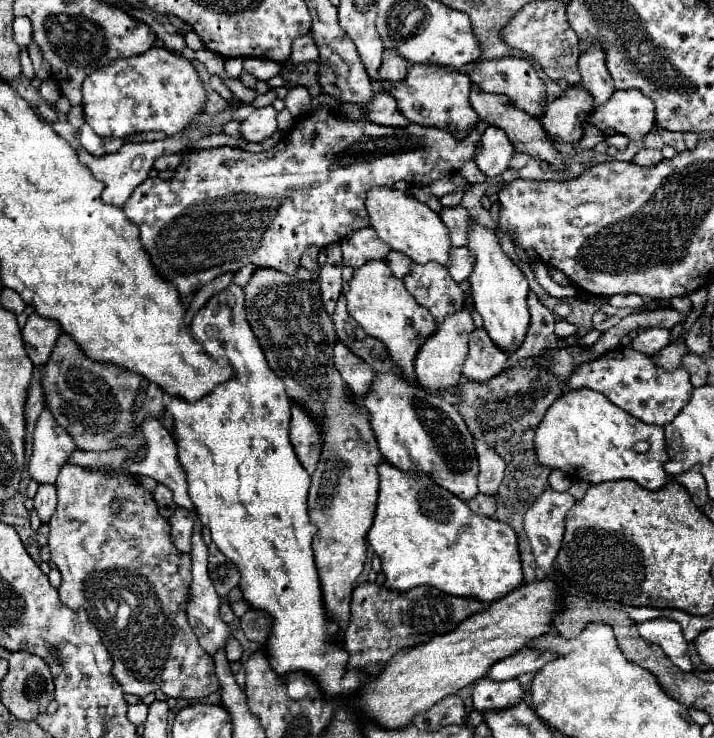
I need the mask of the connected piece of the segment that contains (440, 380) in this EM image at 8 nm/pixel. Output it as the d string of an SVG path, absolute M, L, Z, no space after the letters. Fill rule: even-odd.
M461 310L457 314L447 316L445 322L437 328L437 332L431 338L427 338L427 342L419 348L415 356L415 378L421 388L441 392L445 388L455 388L461 382L461 368L465 362L467 338L473 328L475 324L471 320L469 310Z

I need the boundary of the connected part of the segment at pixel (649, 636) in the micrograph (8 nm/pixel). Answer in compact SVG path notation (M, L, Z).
M655 618L647 620L645 624L639 626L639 634L653 644L659 644L663 652L669 656L669 660L681 668L683 672L693 672L691 658L687 654L687 642L683 638L683 630L677 622L669 618Z

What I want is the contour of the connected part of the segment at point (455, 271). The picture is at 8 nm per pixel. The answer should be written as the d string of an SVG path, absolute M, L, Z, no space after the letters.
M453 246L449 250L449 264L447 264L447 270L449 270L451 278L455 282L467 280L467 274L471 272L471 268L473 268L473 258L469 256L469 252L465 252L465 248Z

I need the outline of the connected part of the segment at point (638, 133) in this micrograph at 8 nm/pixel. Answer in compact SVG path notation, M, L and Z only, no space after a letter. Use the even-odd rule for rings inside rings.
M617 90L605 108L593 110L591 124L599 130L615 128L631 140L639 140L653 128L653 112L653 100L641 90Z

